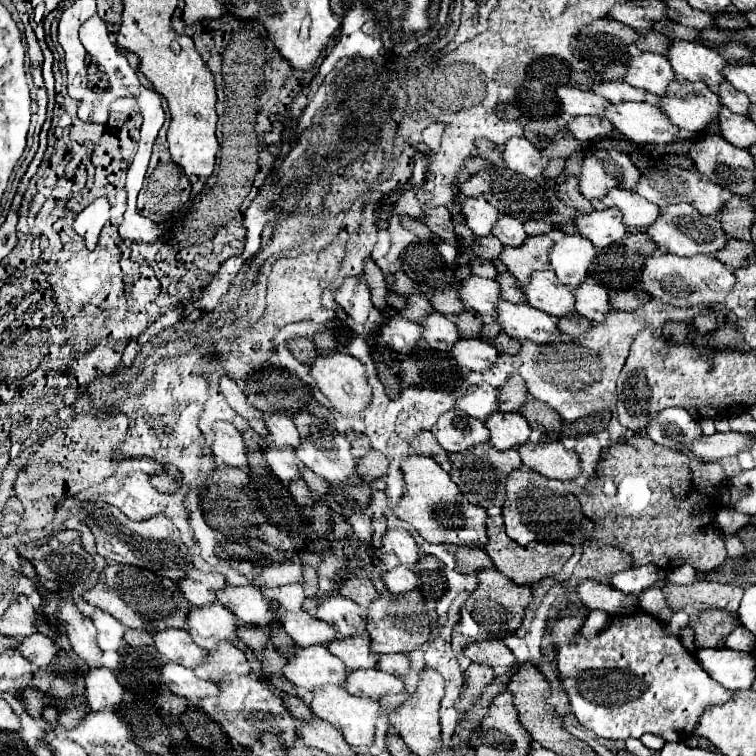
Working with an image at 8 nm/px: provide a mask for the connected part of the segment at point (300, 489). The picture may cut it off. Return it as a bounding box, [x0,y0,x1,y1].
[288,479,314,507]

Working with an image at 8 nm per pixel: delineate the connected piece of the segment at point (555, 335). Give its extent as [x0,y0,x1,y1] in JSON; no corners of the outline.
[496,302,560,344]

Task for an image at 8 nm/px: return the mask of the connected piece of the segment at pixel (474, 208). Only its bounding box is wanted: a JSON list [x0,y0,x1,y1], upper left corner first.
[462,198,500,236]

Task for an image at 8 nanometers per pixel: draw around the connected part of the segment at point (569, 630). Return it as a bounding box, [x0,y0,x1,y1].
[552,610,734,742]

